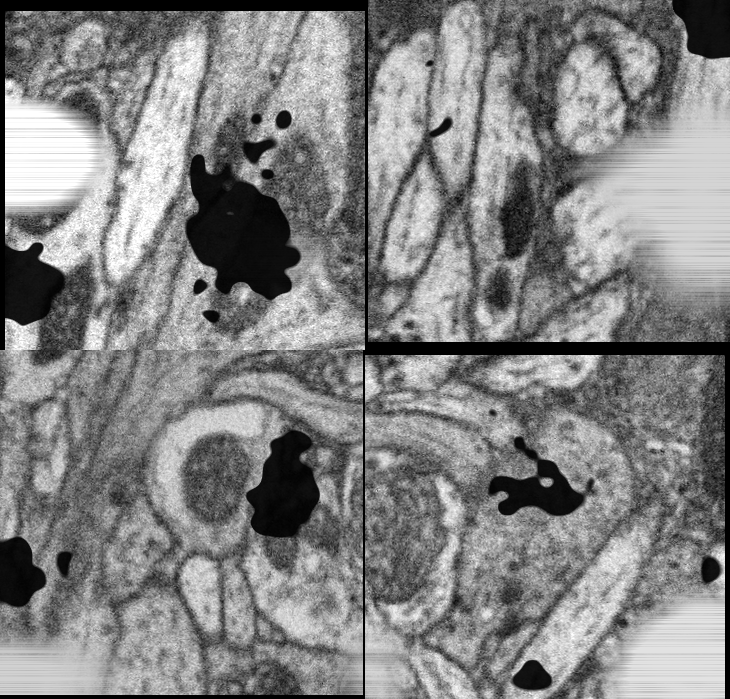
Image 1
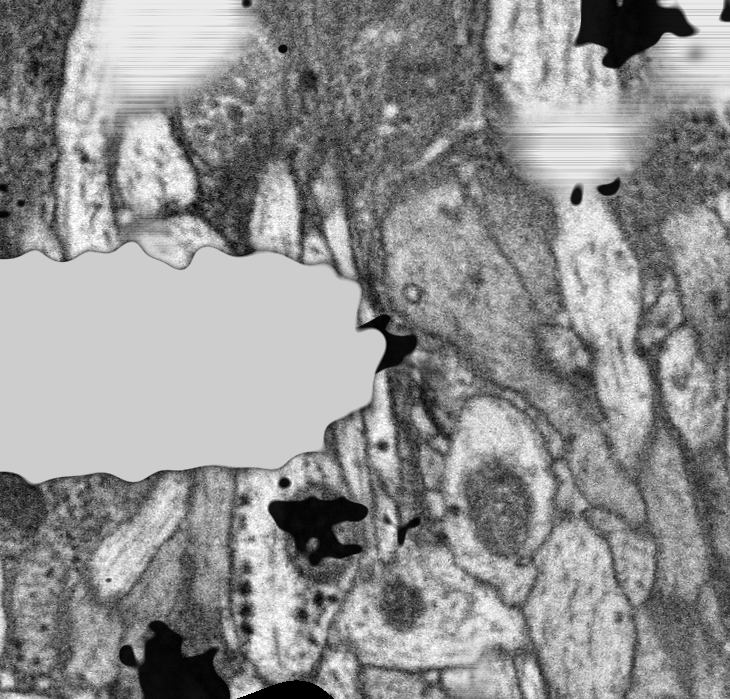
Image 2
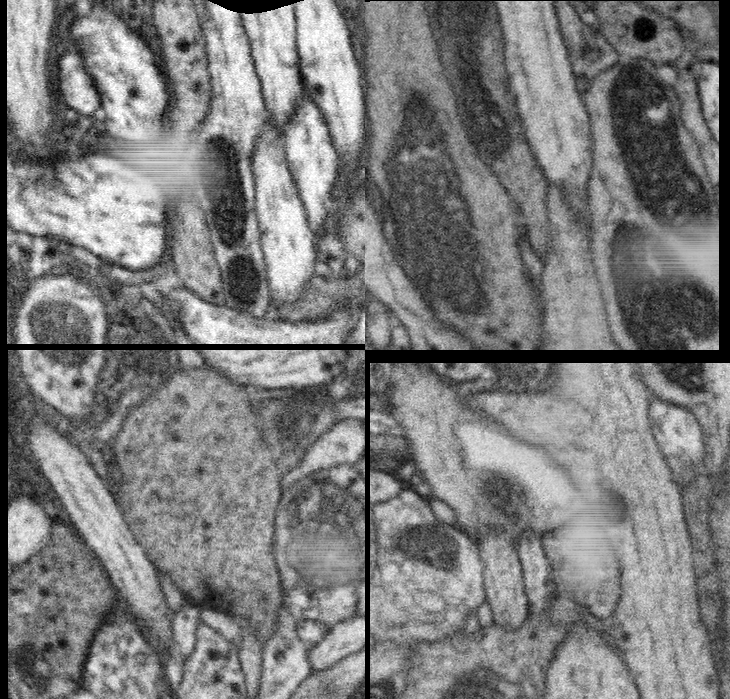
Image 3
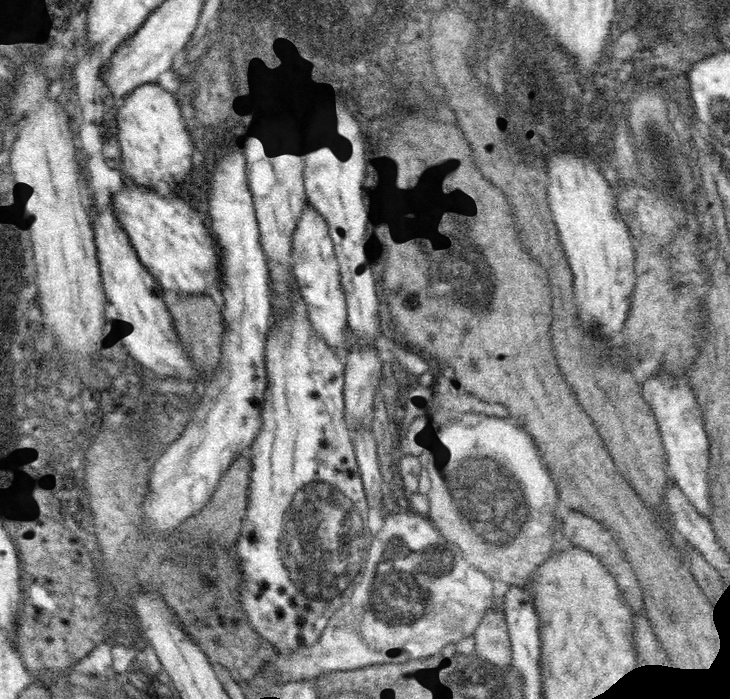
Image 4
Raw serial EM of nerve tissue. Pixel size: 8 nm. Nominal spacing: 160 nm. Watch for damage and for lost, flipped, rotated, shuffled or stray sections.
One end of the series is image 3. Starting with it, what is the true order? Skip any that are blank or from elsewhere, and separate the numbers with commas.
3, 1, 4, 2

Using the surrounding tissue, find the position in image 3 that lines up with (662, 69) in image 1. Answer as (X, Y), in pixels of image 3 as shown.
(68, 80)

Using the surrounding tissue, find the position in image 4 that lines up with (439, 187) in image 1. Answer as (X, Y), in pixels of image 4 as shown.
(287, 196)

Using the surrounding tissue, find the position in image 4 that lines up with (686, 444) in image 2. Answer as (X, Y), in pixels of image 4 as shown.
(675, 449)

